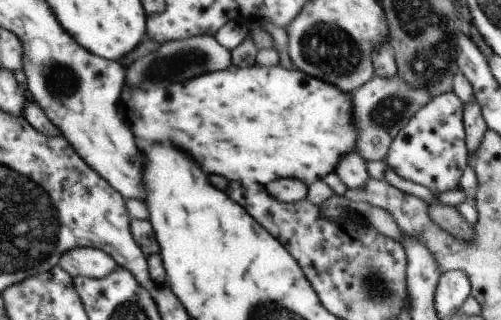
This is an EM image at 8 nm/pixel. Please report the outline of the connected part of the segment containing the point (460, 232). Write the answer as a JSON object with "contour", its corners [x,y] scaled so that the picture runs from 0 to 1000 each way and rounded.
{"contour":[[[874,634],[852,638],[852,675],[880,719],[900,731],[916,750],[940,750],[944,744],[942,703],[912,663],[910,647],[888,644]]]}

